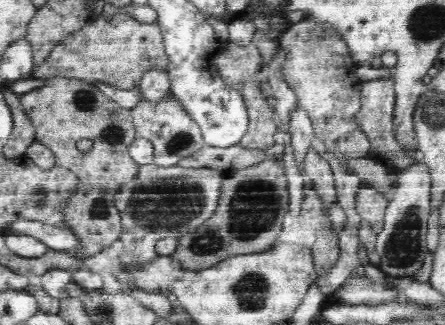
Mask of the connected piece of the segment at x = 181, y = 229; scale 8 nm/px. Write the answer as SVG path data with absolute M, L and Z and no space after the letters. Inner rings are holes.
M178 164L161 168L156 165L141 165L139 176L127 183L115 194L116 208L123 217L124 229L121 240L124 250L119 256L121 269L126 276L136 275L136 271L144 271L144 266L156 261L161 254L156 250L160 239L168 237L180 238L202 226L214 216L218 210L223 181L228 177L227 171L218 171L211 167L180 167Z

